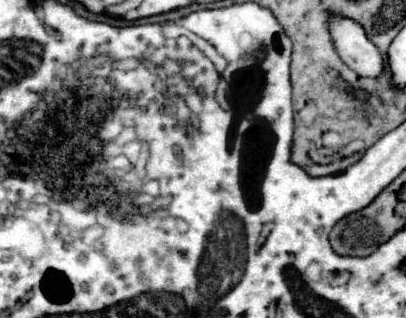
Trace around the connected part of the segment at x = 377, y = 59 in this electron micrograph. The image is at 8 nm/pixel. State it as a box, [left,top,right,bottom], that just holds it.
[330,19,384,77]

